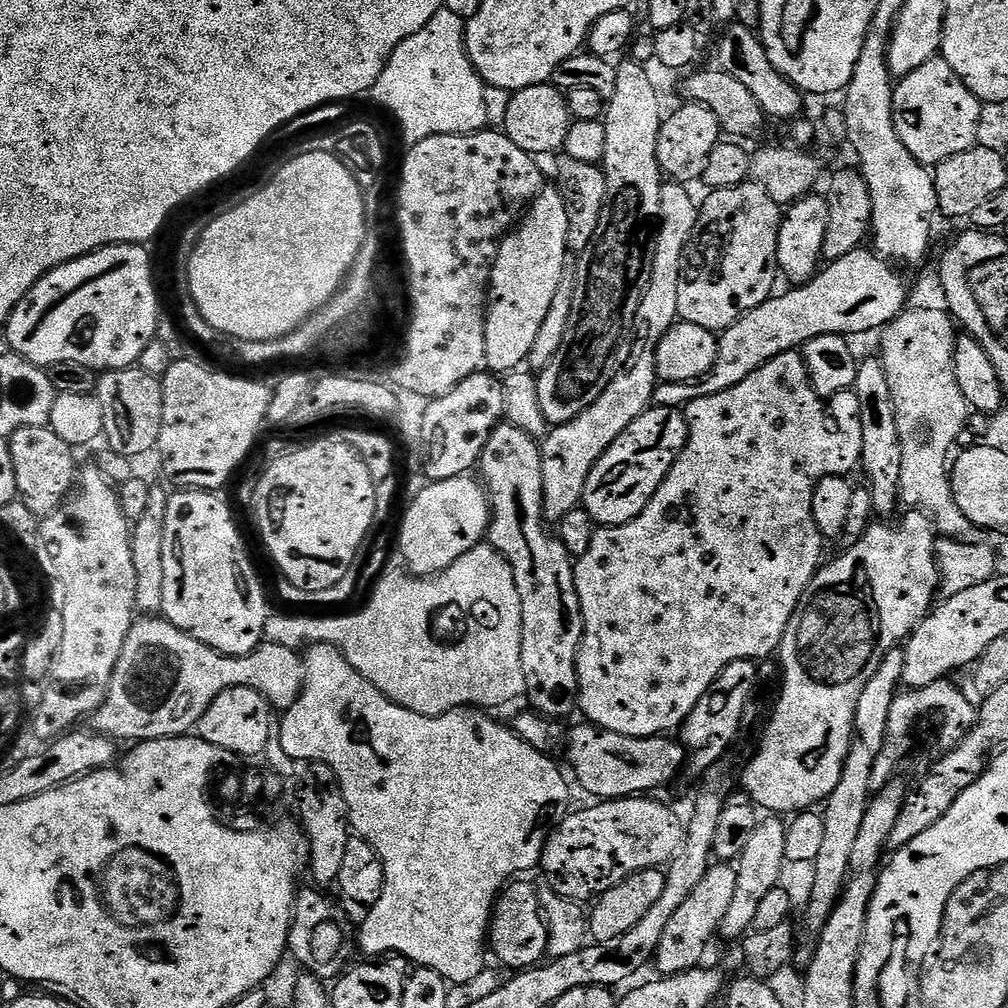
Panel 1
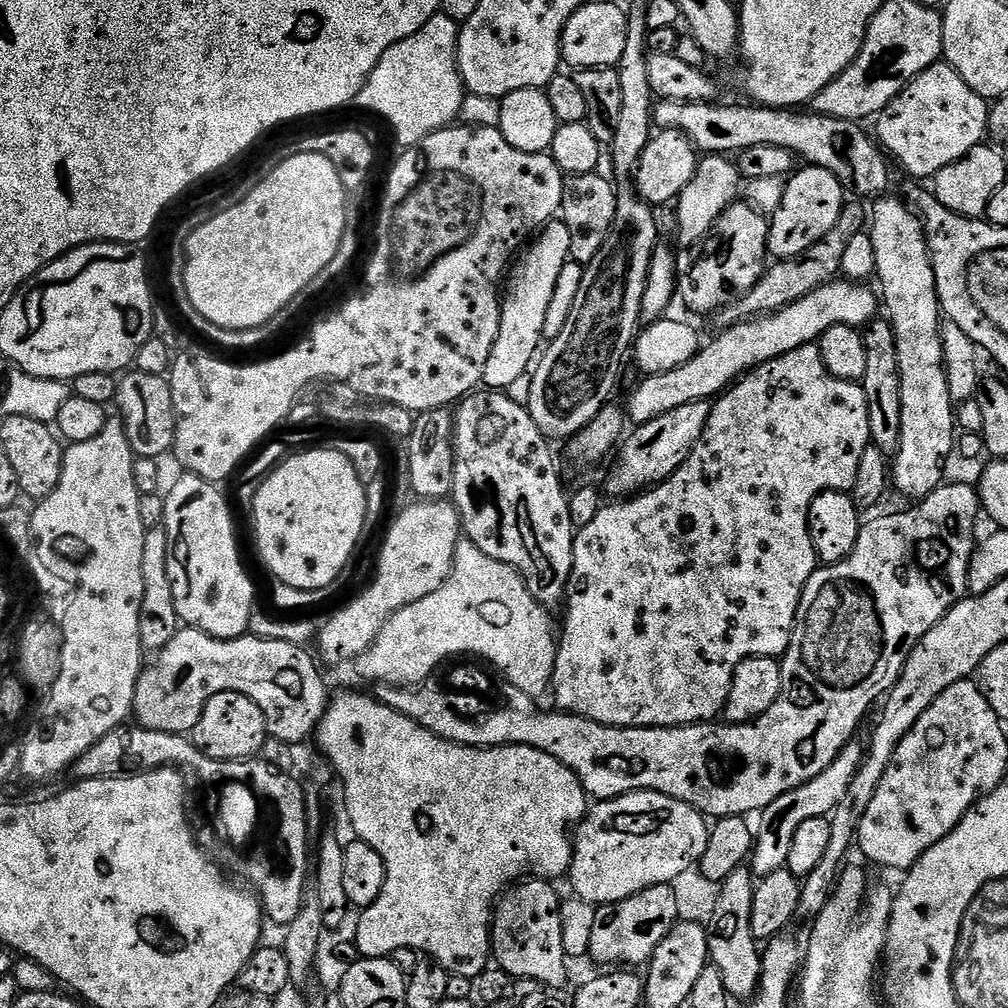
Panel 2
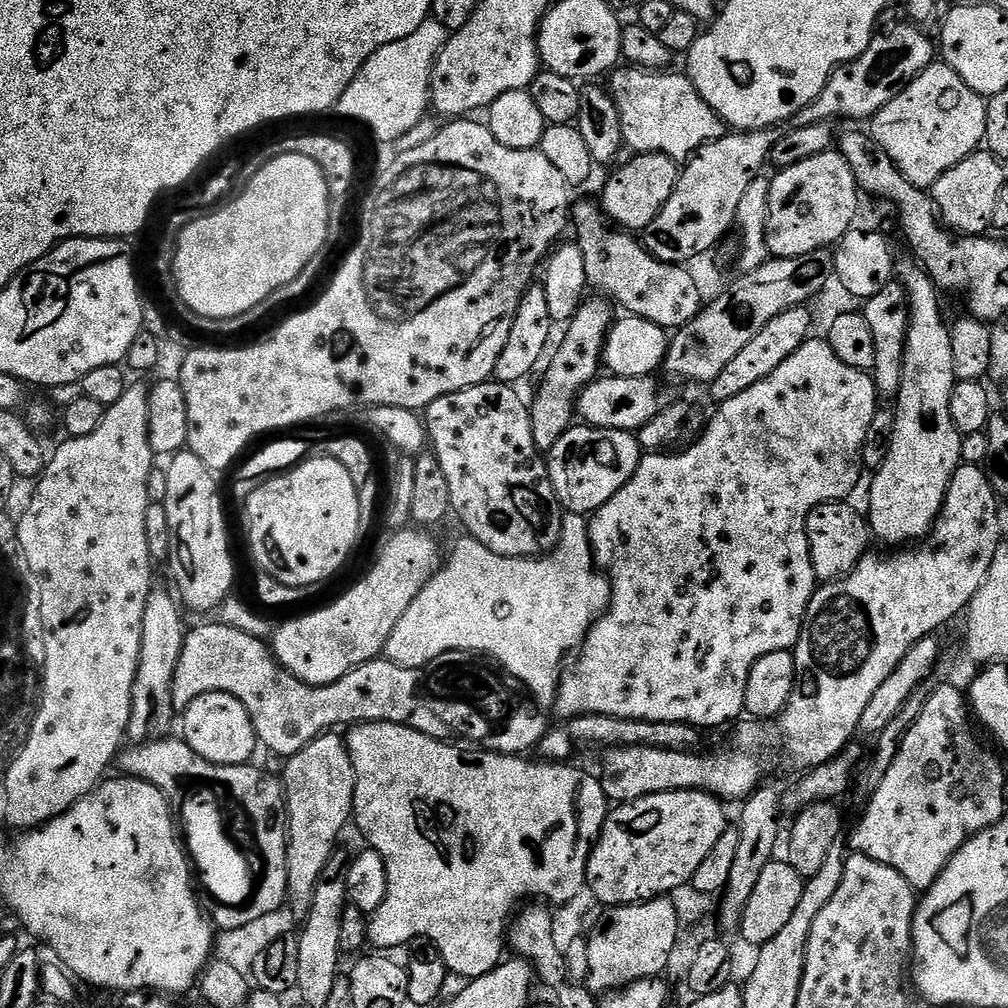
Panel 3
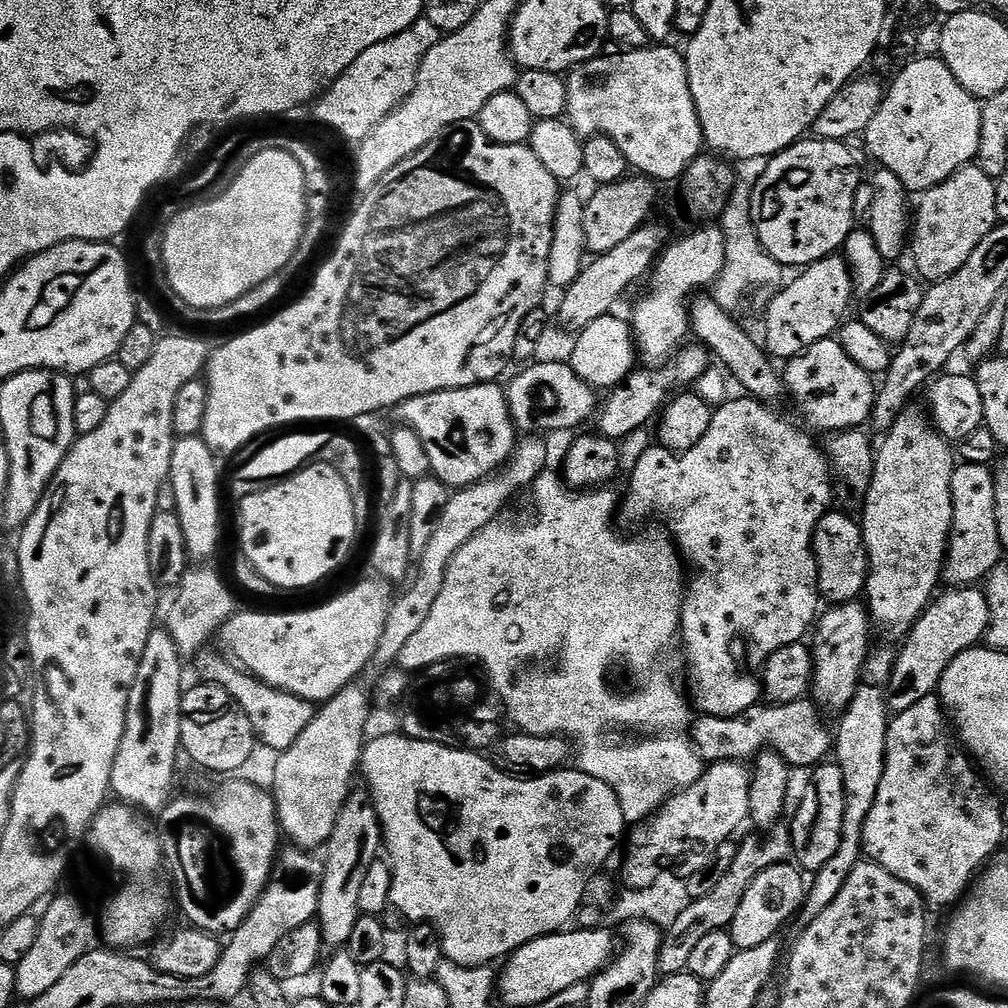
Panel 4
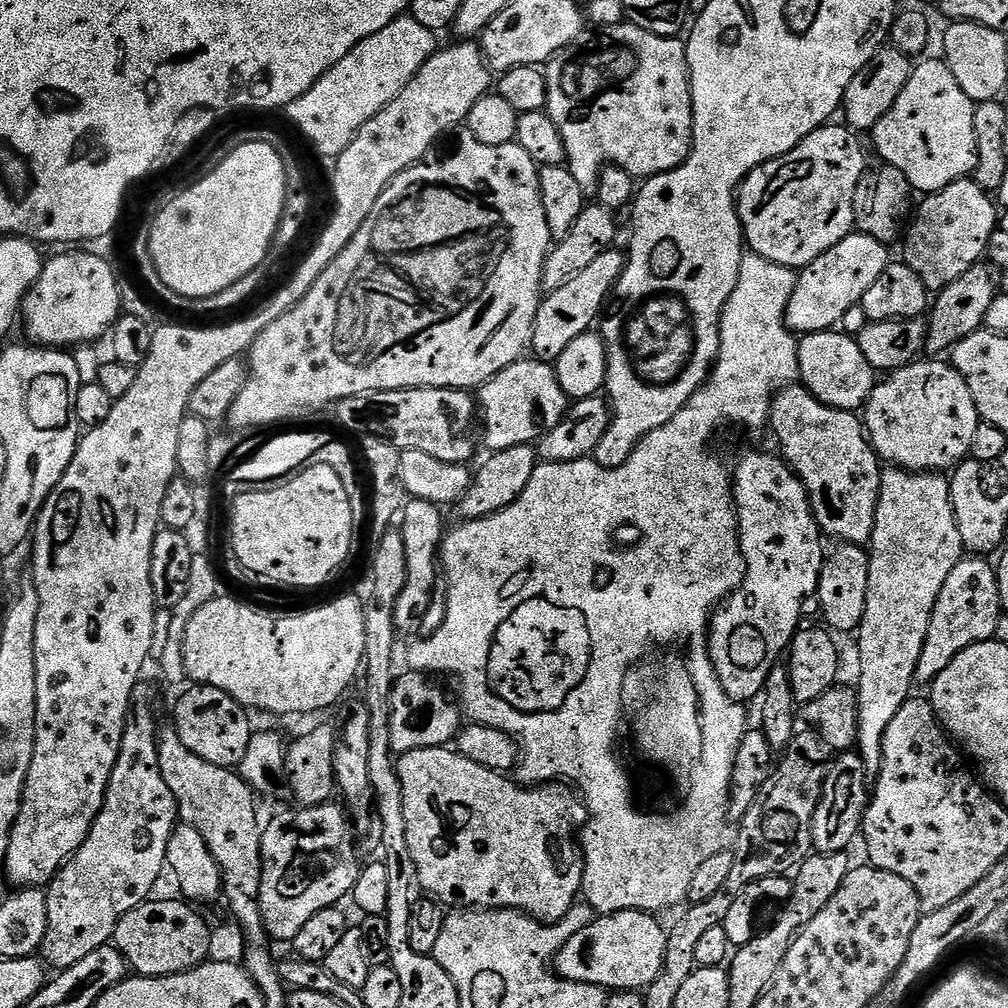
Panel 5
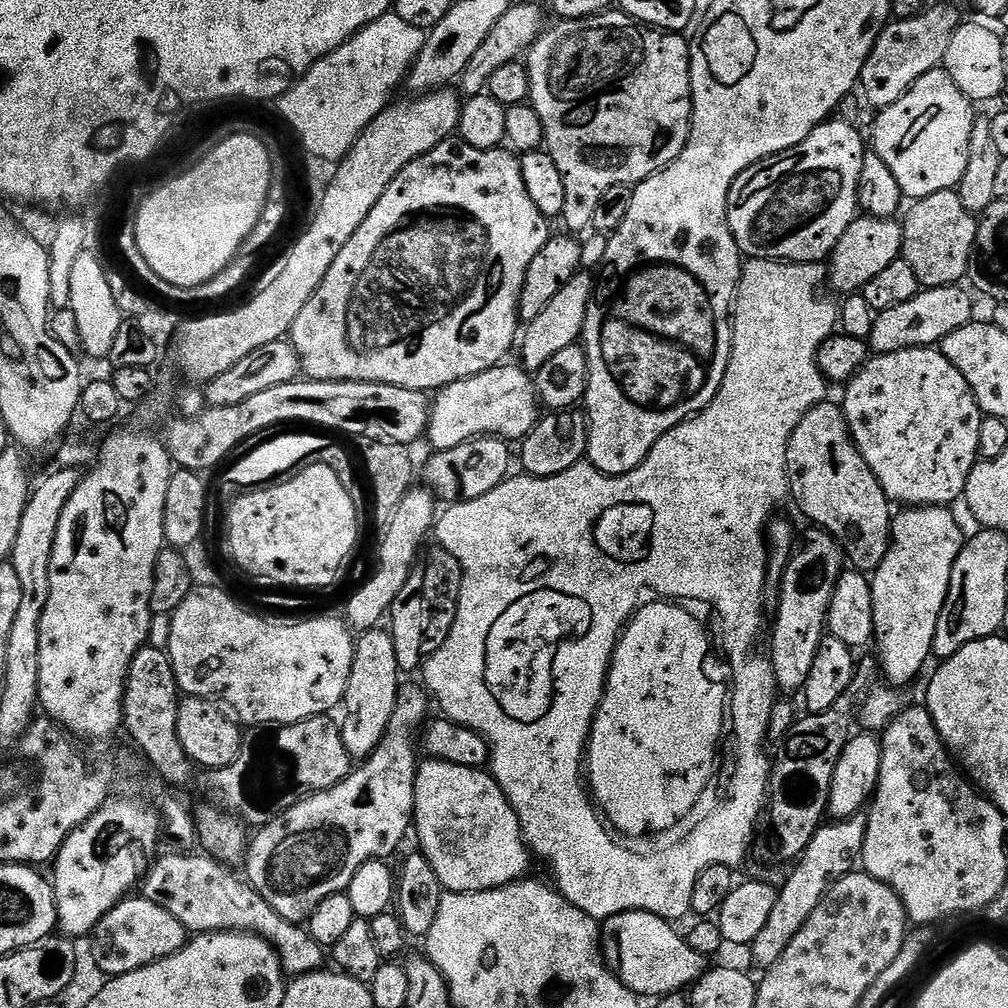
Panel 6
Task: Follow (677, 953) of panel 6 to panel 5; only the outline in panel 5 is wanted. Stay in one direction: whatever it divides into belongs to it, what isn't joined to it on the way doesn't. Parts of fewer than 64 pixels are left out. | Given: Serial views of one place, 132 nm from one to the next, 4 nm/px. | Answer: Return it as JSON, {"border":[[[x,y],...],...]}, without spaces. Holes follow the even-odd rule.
{"border":[[[615,912],[600,916],[586,930],[578,930],[560,951],[554,971],[562,980],[596,984],[605,990],[646,990],[658,978],[666,958],[668,932],[650,912]]]}

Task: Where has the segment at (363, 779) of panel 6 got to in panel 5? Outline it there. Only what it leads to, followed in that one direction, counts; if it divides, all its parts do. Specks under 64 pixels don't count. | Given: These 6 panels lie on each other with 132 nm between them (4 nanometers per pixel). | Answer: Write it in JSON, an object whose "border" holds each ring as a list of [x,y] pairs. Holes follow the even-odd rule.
{"border":[[[405,671],[405,676],[397,675],[392,685],[392,717],[390,718],[390,738],[393,753],[403,754],[410,750],[438,748],[455,741],[456,733],[462,727],[462,712],[448,701],[448,696],[435,684],[426,672]],[[339,803],[300,806],[295,810],[274,817],[269,824],[267,821],[260,838],[264,867],[260,909],[264,929],[273,941],[292,941],[318,910],[337,907],[358,882],[362,867],[351,832],[353,821]]]}

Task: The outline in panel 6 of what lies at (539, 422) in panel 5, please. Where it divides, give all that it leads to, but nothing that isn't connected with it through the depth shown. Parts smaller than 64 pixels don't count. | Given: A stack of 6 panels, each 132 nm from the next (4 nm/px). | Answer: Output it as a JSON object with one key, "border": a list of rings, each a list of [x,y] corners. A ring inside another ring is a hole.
{"border":[[[501,363],[482,374],[474,374],[470,378],[456,380],[435,393],[436,400],[434,396],[430,404],[426,433],[426,441],[428,440],[429,449],[432,452],[454,450],[454,446],[462,446],[462,442],[477,440],[479,436],[498,436],[505,442],[513,442],[512,440],[520,442],[530,434],[530,430],[542,415],[540,397],[536,395],[536,382],[523,367],[508,363]]]}

